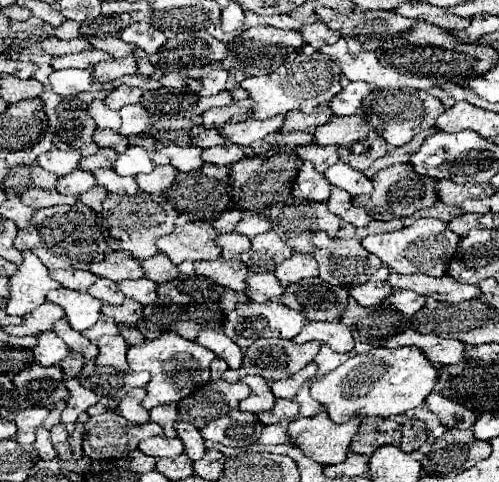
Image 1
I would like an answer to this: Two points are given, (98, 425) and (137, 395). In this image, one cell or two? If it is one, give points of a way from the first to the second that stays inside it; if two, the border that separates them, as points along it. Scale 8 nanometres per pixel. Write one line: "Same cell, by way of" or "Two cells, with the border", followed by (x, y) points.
Two cells, with the border (117, 410), (118, 412), (120, 412), (122, 416), (124, 416), (126, 420), (128, 420), (128, 422), (134, 424), (148, 424), (148, 422), (151, 421)

